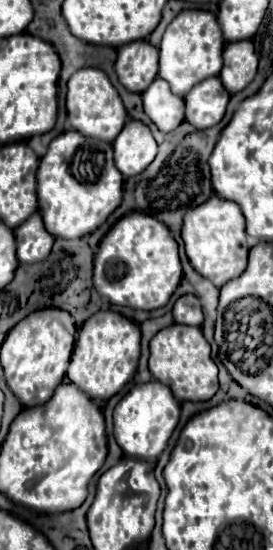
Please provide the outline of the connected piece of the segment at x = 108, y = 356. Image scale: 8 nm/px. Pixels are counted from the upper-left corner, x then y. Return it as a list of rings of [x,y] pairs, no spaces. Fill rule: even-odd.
[[[98,311],[80,327],[68,367],[68,379],[78,385],[90,399],[108,401],[134,377],[138,359],[140,327],[116,311]]]

